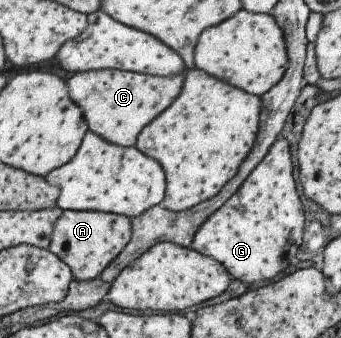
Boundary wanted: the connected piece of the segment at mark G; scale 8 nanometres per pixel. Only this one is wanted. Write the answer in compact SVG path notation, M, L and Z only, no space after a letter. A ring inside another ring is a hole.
M278 138L267 154L254 166L249 176L243 181L236 193L216 210L197 229L190 247L201 254L218 260L228 271L231 279L253 284L253 282L269 282L287 266L295 261L297 250L302 247L305 232L305 212L297 193L297 184L293 178L293 160L291 160L290 144Z

